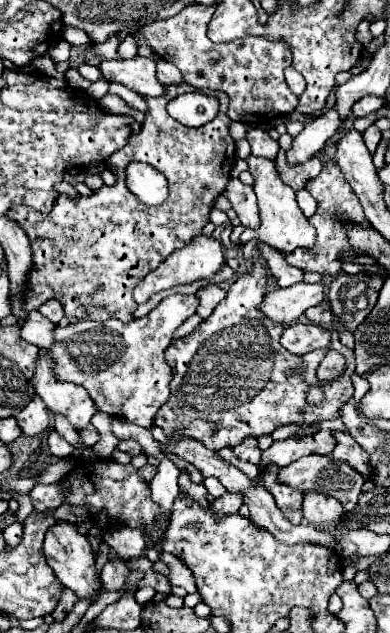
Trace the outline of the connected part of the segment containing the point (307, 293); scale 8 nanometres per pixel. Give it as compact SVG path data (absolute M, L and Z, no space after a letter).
M298 283L290 289L276 289L266 293L260 309L262 313L274 323L290 323L304 315L308 307L320 305L324 299L324 285L322 283Z

